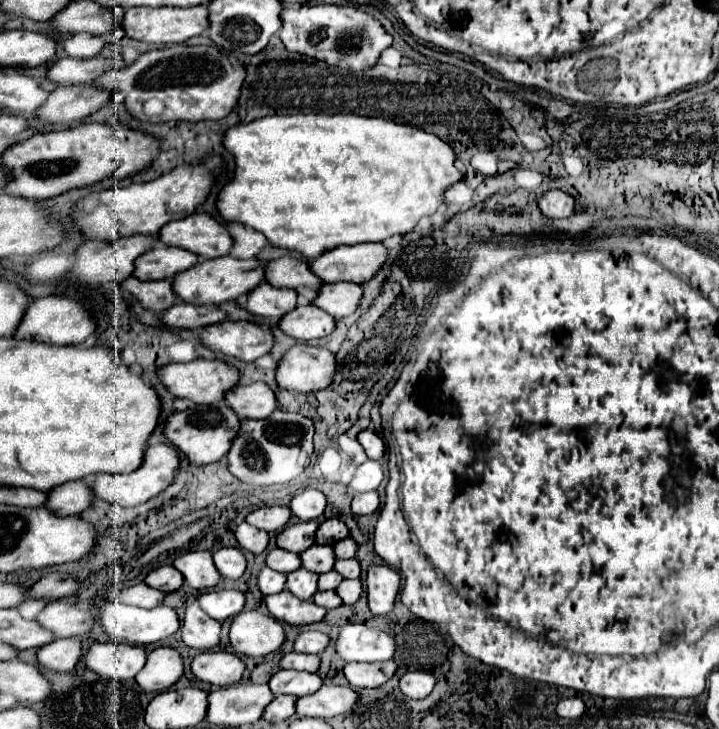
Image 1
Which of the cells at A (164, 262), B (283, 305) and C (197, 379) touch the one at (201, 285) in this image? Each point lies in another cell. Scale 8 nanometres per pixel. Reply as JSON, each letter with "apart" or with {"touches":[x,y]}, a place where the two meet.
{"A":{"touches":[186,269]},"B":{"touches":[252,289]},"C":"apart"}

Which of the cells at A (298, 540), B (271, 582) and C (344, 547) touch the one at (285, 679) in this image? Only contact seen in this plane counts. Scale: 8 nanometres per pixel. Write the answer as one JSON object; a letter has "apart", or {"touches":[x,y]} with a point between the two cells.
{"A":"apart","B":"apart","C":"apart"}

